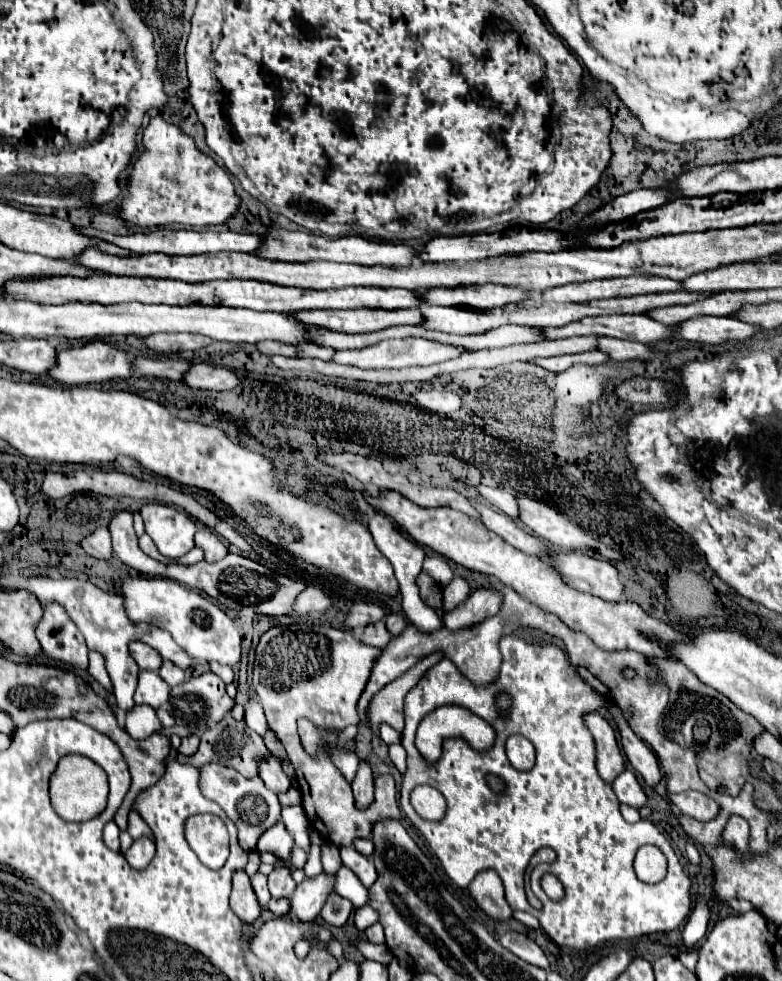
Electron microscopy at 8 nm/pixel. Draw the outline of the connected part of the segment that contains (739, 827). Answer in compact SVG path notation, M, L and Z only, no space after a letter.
M731 817L725 831L723 831L723 839L733 845L739 851L747 851L747 843L749 843L749 825L745 819L741 817Z

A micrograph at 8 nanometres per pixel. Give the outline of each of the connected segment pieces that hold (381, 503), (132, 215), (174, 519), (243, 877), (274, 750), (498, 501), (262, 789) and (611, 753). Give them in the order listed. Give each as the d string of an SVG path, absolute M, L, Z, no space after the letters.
M381 491L379 495L365 495L365 499L377 513L383 513L389 519L393 519L397 529L403 531L407 537L411 537L411 541L415 541L417 545L429 547L431 551L451 559L453 563L469 571L477 571L491 579L501 581L503 585L515 589L521 597L529 599L543 611L557 615L569 629L589 635L593 643L605 651L633 649L637 653L643 653L645 657L665 657L663 649L653 641L647 641L645 635L653 633L663 641L683 639L683 635L679 635L669 625L649 617L637 603L631 603L627 599L609 603L591 593L583 593L569 587L553 567L549 567L547 563L543 563L533 555L521 553L519 549L511 547L499 535L489 531L481 521L461 511L449 507L419 507L411 503L407 497L399 495L397 491Z
M161 115L151 117L143 129L145 151L133 163L133 171L125 183L125 197L119 203L119 219L133 227L159 225L221 225L237 215L241 197L237 195L229 175L201 153L195 141L181 131L179 125L167 123Z
M147 503L141 507L141 517L145 533L153 539L163 557L179 559L195 547L193 535L197 525L185 511L161 503Z
M245 871L233 873L233 891L231 891L231 909L243 923L255 923L261 913L261 907L255 899L253 887Z
M268 731L263 736L263 739L265 745L275 757L277 757L280 760L289 761L284 746L282 745L281 741L278 739L277 735L273 731Z
M479 487L479 493L499 511L503 511L505 515L519 519L519 505L515 501L515 497L503 489L487 489L487 487Z
M209 763L201 767L201 787L203 787L203 795L215 801L235 821L239 829L239 845L245 851L253 851L259 835L267 831L273 823L277 823L281 817L281 805L279 805L277 795L271 789L267 789L259 777L247 779L231 767Z
M599 713L587 715L585 725L589 727L589 731L591 731L593 739L595 739L595 745L597 745L597 769L599 769L599 775L607 783L613 783L613 779L625 769L625 759L623 759L621 749L617 745L615 729Z

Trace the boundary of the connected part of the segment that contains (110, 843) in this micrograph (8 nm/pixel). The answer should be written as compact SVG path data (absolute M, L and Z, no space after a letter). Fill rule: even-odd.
M109 821L109 823L105 825L103 839L105 839L105 845L107 845L109 849L119 851L119 827L117 827L113 821Z

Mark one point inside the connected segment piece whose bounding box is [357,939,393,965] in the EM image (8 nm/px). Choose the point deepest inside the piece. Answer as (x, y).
(371, 951)

